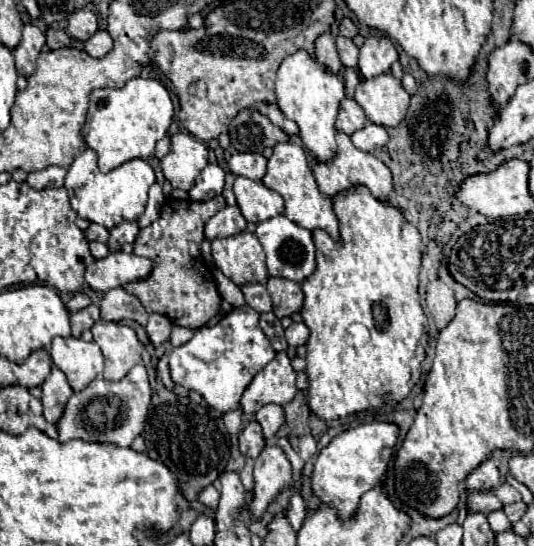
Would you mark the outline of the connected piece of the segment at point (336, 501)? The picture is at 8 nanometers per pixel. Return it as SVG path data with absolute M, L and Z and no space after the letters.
M386 422L362 424L358 428L338 434L326 448L320 450L314 462L314 472L310 478L314 496L318 496L324 504L332 506L338 518L342 520L354 518L360 496L372 490L386 474L396 438L398 438L398 426Z

